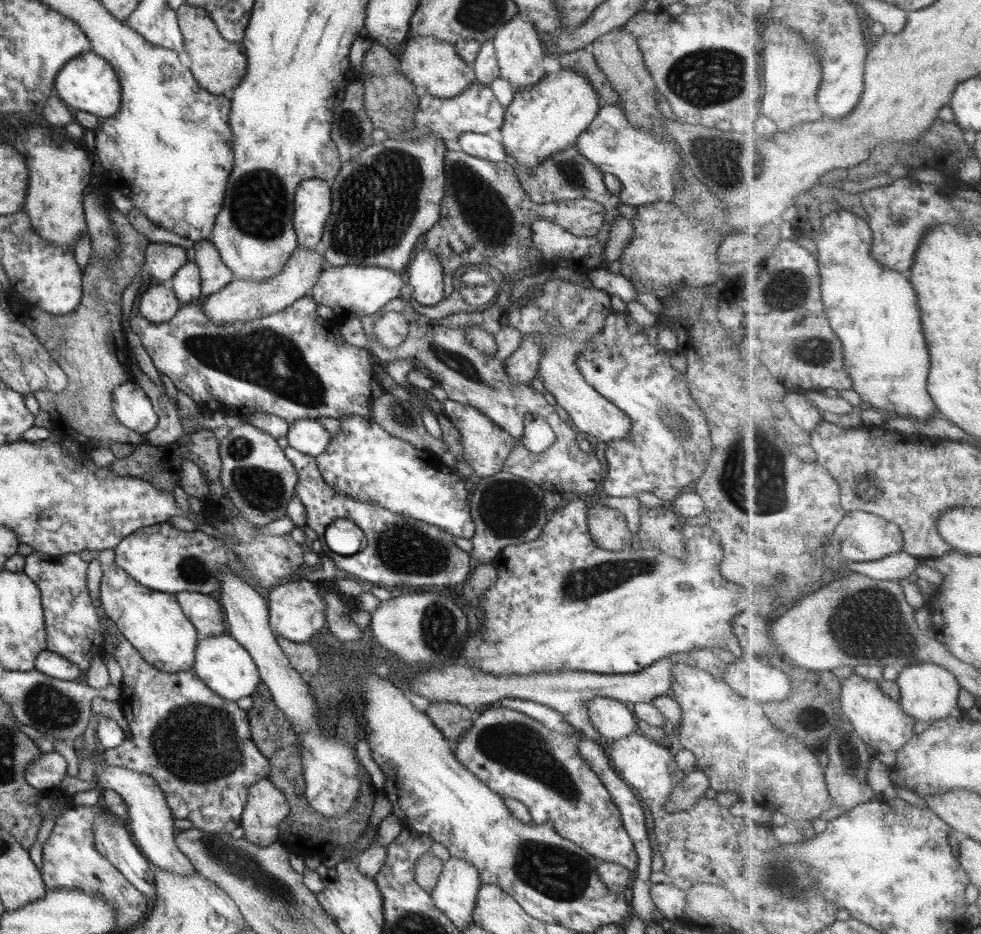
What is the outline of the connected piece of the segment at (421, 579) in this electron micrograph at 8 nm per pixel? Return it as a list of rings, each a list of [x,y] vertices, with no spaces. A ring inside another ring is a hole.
[[[290,445],[283,451],[298,473],[295,495],[300,498],[306,509],[305,528],[313,537],[319,539],[323,544],[323,554],[330,556],[337,568],[346,570],[365,586],[379,585],[386,589],[394,588],[394,584],[404,586],[404,582],[406,586],[452,588],[467,580],[468,574],[472,572],[474,558],[454,544],[453,534],[422,520],[388,511],[378,503],[366,503],[366,501],[358,501],[354,497],[342,495],[334,491],[334,487],[330,487],[322,478],[315,456],[302,454]],[[338,518],[352,519],[366,534],[367,544],[360,552],[356,552],[353,558],[332,552],[324,542],[326,528]]]

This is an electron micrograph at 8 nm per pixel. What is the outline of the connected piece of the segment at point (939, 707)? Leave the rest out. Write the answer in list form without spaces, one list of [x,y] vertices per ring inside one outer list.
[[[922,662],[906,667],[897,681],[903,691],[903,700],[906,713],[914,716],[916,720],[924,720],[929,724],[949,719],[956,712],[960,712],[960,694],[962,684],[958,676],[941,664]]]

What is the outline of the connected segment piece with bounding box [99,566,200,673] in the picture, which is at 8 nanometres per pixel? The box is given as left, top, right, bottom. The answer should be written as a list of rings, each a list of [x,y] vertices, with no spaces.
[[[119,566],[103,572],[99,587],[105,613],[148,664],[166,673],[193,669],[200,633],[184,614],[175,594],[144,587]]]

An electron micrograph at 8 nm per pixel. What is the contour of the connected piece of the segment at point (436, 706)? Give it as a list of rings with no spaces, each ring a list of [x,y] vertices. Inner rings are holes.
[[[434,702],[426,708],[425,714],[452,746],[457,745],[463,732],[469,730],[473,724],[473,710],[452,702]]]

